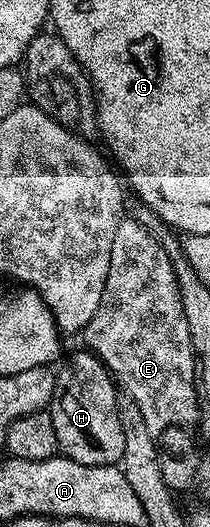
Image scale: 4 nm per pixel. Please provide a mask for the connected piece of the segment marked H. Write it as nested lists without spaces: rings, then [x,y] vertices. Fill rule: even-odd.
[[[82,351],[77,353],[65,366],[55,373],[57,386],[50,399],[47,412],[51,415],[51,423],[55,423],[55,439],[57,448],[64,456],[70,457],[75,463],[89,465],[117,465],[123,455],[125,436],[121,422],[121,409],[117,406],[119,396],[115,378],[105,364],[94,353]]]

